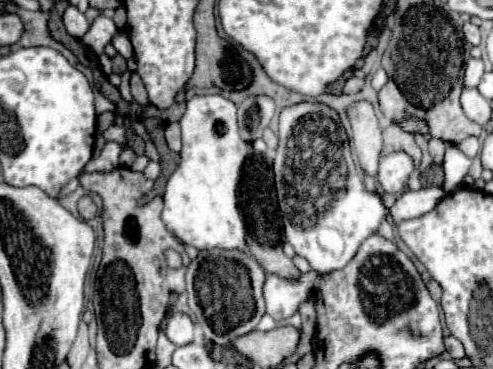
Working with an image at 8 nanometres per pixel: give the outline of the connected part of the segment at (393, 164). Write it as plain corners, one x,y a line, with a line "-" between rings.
397,151
379,161
379,183
385,193
403,193
409,173
413,171
413,161

